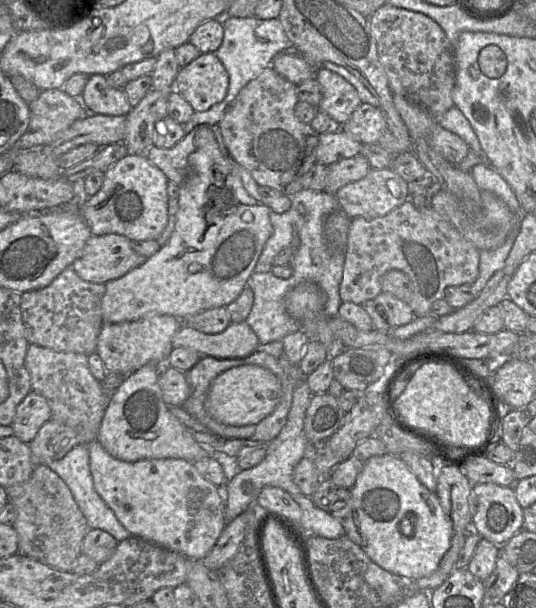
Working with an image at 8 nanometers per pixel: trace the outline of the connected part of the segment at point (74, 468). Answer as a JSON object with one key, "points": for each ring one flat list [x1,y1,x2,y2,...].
{"points":[[77,445,73,447,63,458,48,461,44,465,55,472,68,486,90,529,104,530,111,534,118,542,131,536,125,527,118,521,112,509,109,508,94,488,87,445]]}

